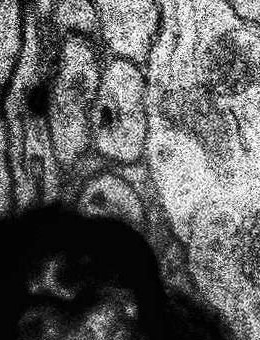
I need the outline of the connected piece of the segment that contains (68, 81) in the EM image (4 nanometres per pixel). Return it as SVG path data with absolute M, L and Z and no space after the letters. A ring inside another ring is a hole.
M67 34L62 37L64 40L59 44L59 57L55 60L55 77L50 77L49 87L45 96L45 115L49 126L49 138L53 138L53 154L57 154L60 165L75 164L83 155L87 148L92 147L91 143L91 107L95 105L95 95L97 86L101 78L101 59L95 53L92 41L86 36Z

